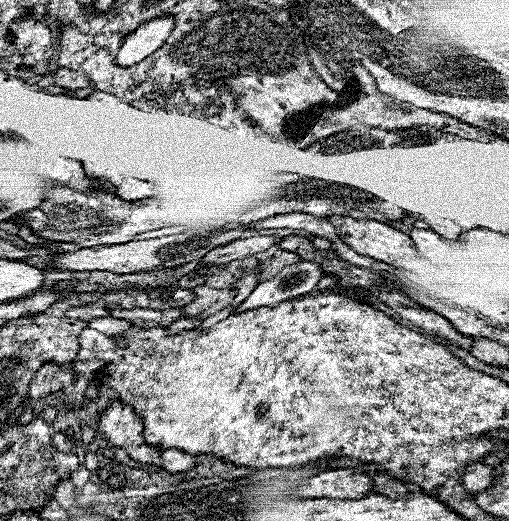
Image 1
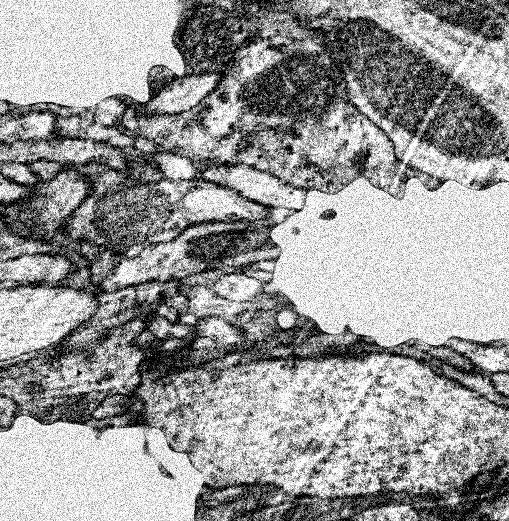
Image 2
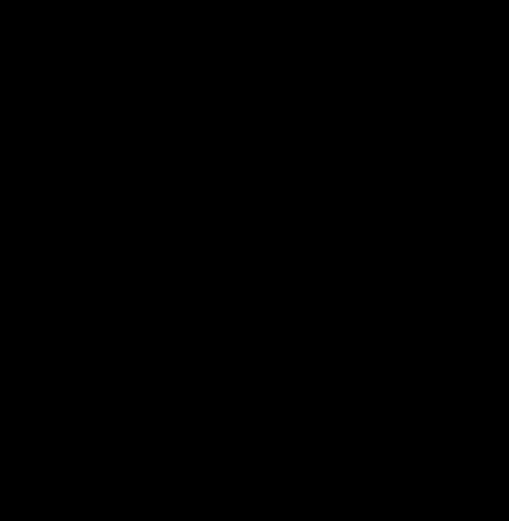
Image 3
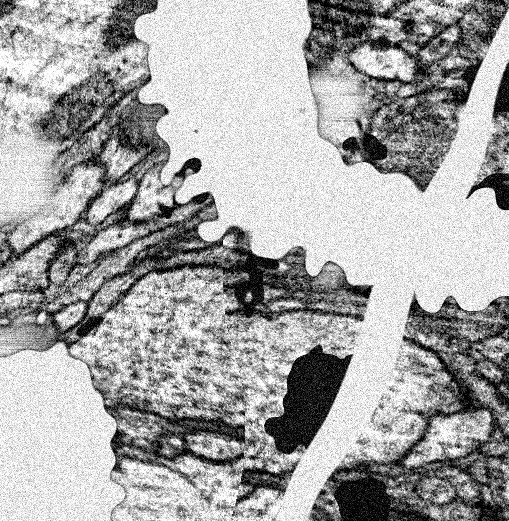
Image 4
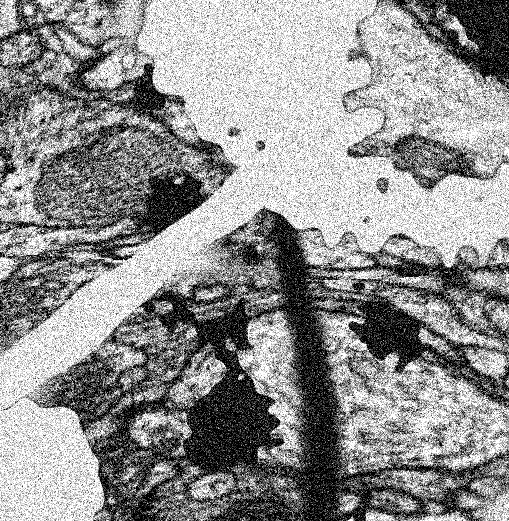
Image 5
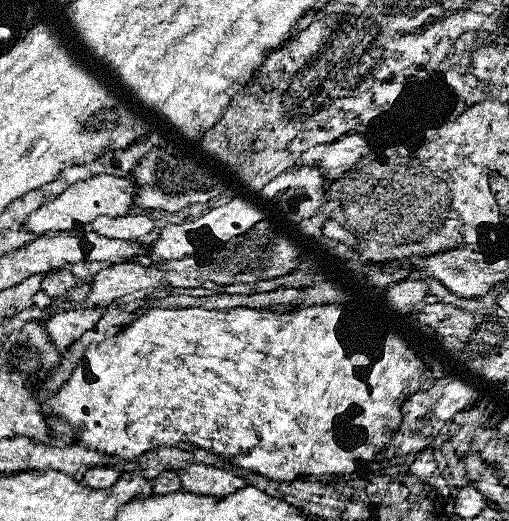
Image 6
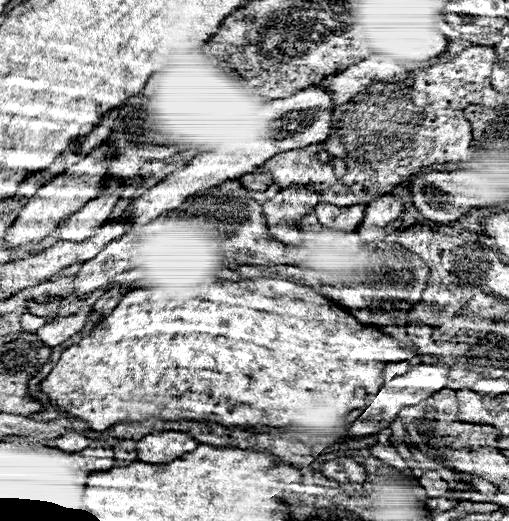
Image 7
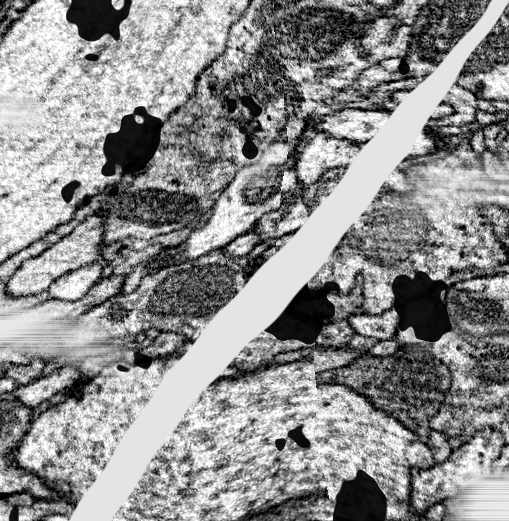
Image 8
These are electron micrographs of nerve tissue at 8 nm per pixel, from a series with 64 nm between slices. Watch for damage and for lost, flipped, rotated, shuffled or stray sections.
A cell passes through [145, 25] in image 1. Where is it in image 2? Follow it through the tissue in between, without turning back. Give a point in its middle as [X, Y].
[179, 96]

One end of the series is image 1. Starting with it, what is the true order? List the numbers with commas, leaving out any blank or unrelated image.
1, 2, 4, 5, 6, 7, 8

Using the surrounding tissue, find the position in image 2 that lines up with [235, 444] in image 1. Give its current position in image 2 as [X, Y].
[294, 473]

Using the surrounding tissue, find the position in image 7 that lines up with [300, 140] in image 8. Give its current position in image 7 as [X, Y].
[359, 54]

